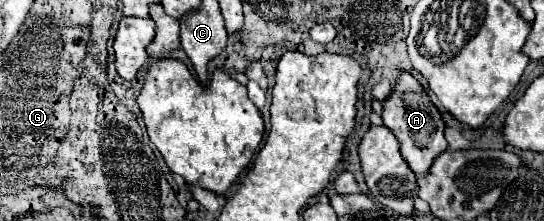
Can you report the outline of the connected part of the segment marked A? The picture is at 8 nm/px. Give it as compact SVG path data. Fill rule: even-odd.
M403 72L397 80L397 88L395 92L385 100L383 104L383 114L381 114L385 126L395 134L395 138L399 140L399 148L401 148L401 156L403 160L409 164L409 168L415 172L417 178L427 176L427 170L431 168L433 160L447 150L447 142L443 136L443 120L439 116L439 110L433 106L433 102L429 100L429 96L423 92L423 88L419 86L419 82Z

